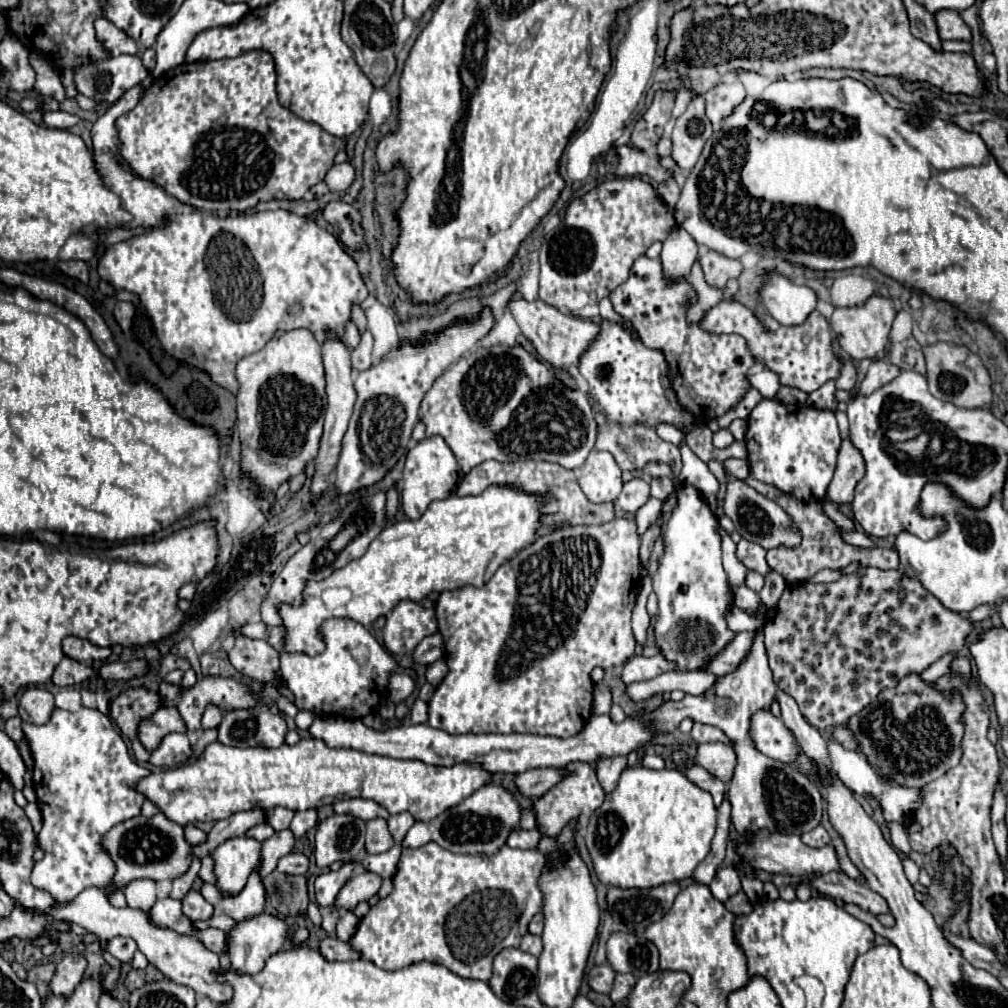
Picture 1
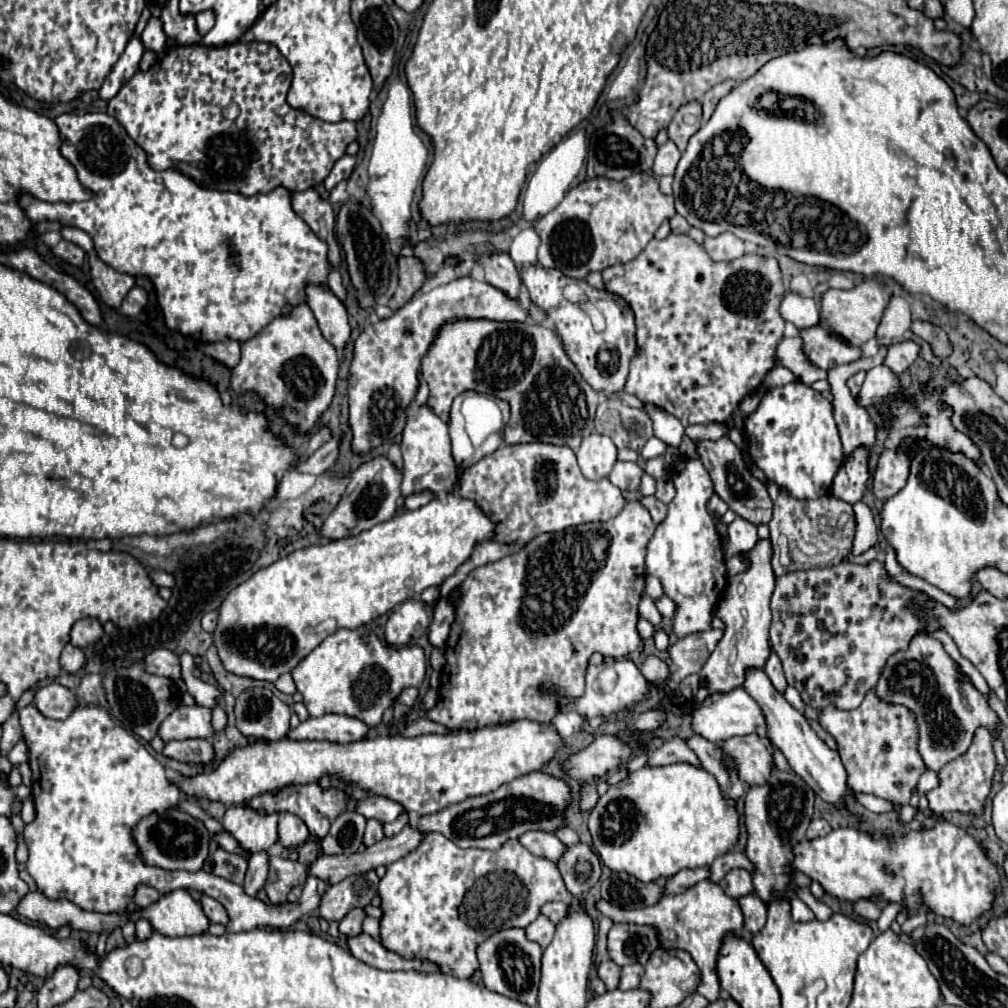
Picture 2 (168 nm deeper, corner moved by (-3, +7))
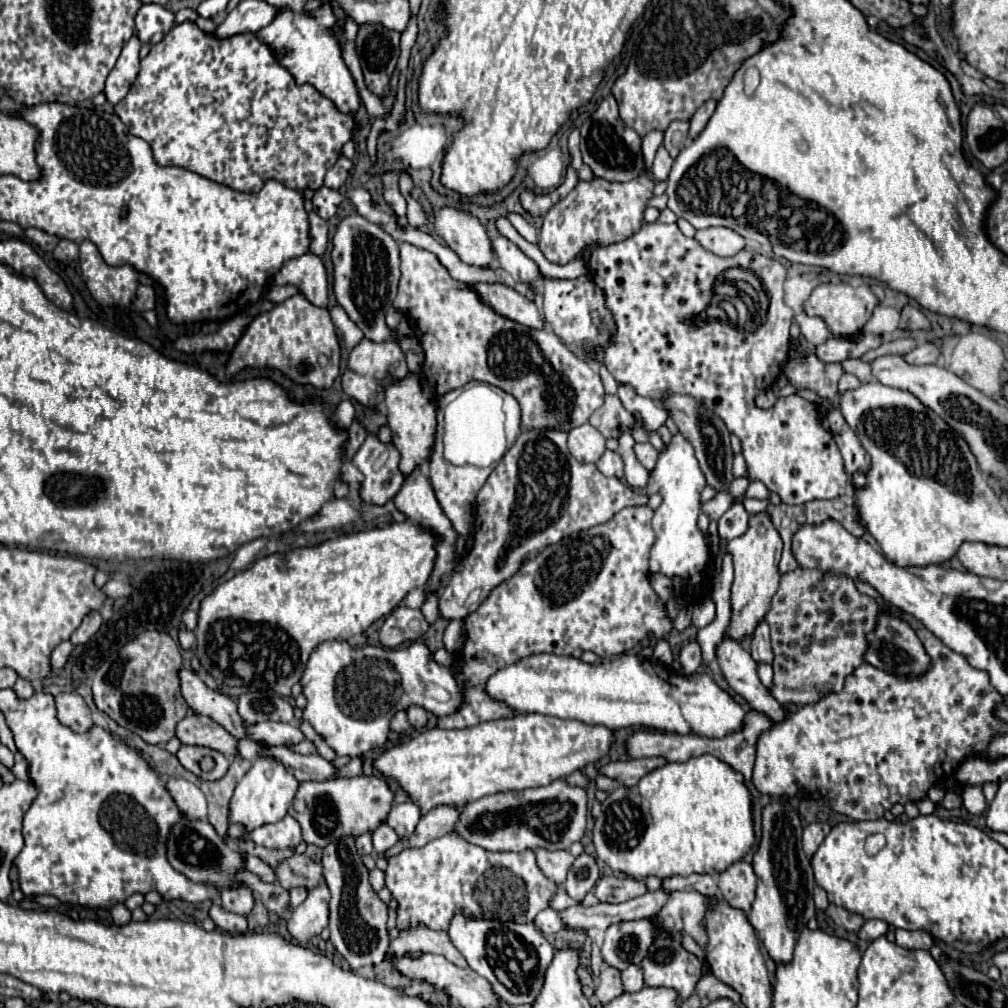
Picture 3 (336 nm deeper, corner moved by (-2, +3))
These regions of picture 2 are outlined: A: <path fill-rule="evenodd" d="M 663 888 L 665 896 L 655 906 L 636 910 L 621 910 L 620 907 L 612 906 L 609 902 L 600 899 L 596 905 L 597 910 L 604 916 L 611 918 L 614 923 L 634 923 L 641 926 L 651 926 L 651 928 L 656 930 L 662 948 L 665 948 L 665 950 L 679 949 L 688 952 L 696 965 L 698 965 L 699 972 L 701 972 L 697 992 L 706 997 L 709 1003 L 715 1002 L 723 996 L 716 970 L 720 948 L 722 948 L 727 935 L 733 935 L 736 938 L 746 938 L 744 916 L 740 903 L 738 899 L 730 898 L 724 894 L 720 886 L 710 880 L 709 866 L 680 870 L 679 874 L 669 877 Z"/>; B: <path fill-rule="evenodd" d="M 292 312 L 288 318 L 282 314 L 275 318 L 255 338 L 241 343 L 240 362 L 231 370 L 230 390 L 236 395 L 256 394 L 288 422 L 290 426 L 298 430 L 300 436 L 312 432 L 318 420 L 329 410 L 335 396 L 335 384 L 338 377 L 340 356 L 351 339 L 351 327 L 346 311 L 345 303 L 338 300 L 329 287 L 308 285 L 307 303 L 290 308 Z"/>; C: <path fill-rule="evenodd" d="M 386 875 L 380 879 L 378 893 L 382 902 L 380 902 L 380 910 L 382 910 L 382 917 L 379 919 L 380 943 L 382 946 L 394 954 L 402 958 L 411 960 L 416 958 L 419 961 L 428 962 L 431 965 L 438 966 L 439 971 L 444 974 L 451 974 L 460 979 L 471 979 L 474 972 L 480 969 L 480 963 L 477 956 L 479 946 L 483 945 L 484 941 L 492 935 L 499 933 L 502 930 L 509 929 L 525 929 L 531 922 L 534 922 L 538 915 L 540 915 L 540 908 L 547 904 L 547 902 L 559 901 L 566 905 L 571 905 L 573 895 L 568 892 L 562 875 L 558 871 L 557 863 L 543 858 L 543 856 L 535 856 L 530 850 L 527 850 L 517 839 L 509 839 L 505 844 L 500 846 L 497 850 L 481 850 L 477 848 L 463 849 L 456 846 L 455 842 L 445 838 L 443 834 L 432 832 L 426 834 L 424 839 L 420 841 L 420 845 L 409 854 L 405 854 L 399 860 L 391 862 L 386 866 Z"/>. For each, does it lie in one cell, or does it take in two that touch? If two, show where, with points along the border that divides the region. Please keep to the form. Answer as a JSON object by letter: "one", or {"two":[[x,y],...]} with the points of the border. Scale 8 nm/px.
{"A":{"two":[[709,879],[701,879],[682,891],[665,896]]},"B":{"two":[[307,302],[318,324],[321,335],[340,355]]},"C":"one"}

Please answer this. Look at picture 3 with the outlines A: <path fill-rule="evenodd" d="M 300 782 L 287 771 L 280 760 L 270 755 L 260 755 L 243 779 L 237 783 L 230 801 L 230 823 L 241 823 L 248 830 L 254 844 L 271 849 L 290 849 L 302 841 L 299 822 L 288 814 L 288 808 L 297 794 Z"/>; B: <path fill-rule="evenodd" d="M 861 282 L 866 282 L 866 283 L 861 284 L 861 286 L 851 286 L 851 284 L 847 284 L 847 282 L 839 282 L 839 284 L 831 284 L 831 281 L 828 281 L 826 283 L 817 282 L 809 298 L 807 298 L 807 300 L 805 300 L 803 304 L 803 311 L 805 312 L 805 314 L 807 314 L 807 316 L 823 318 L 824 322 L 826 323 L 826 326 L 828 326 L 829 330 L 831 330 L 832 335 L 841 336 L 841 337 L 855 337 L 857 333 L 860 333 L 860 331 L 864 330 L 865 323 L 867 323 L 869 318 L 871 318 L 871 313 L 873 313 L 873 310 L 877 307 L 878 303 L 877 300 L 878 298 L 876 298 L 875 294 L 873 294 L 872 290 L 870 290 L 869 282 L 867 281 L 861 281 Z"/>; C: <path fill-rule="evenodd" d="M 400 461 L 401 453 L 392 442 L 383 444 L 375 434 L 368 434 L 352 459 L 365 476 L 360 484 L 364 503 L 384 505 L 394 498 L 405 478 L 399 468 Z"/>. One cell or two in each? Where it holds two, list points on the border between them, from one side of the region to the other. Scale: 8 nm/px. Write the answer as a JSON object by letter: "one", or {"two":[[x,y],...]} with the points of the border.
{"A":{"two":[[287,813],[277,821],[263,823],[248,831]]},"B":"one","C":"one"}

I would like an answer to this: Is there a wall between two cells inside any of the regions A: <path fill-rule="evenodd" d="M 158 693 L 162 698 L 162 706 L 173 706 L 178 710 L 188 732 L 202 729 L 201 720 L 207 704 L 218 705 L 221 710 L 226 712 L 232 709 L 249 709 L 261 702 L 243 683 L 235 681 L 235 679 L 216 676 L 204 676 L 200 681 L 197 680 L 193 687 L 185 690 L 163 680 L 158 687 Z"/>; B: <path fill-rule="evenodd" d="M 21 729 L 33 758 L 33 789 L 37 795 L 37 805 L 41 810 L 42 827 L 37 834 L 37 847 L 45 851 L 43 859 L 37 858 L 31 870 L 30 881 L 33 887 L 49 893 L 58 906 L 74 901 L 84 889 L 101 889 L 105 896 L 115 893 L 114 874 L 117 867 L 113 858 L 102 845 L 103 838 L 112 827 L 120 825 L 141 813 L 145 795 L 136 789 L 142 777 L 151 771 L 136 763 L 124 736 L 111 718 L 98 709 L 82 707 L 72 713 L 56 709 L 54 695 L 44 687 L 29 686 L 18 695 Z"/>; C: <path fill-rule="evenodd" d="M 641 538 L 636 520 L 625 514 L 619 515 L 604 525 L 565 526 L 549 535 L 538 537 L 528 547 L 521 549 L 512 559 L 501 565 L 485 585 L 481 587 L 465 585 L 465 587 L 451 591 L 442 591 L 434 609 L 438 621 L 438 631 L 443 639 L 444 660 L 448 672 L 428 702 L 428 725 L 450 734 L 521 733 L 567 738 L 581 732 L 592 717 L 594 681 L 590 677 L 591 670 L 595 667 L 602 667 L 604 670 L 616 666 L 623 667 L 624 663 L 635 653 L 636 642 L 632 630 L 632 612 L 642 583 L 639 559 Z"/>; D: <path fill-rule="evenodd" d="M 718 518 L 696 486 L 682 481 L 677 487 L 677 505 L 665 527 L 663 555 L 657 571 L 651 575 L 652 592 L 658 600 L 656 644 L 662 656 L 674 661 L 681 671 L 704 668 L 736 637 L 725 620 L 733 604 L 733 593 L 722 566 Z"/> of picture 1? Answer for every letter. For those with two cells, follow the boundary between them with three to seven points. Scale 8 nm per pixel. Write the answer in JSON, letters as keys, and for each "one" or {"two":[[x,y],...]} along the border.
{"A":"one","B":{"two":[[55,708],[48,720],[42,724],[28,721],[22,722]]},"C":"one","D":"one"}

